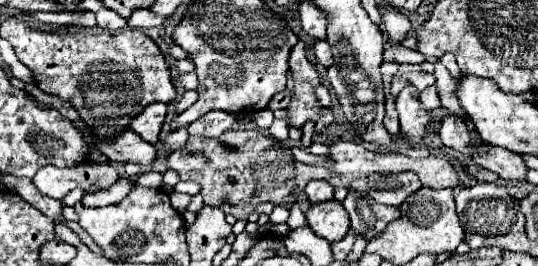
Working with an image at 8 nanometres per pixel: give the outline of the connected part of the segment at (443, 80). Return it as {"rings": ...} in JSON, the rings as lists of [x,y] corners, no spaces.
{"rings":[[[440,60],[434,64],[435,85],[439,92],[441,104],[444,108],[452,112],[461,112],[455,91],[457,81],[451,76],[450,72],[444,67]]]}

